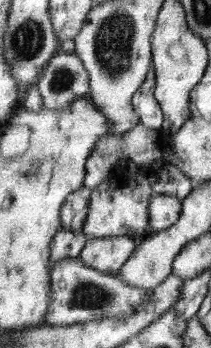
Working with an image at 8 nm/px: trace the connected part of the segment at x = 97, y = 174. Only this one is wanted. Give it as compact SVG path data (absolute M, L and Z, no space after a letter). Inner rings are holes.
M140 123L138 127L128 131L124 137L114 137L114 135L111 135L102 138L96 144L88 160L85 187L94 190L99 185L102 185L110 177L110 173L117 173L119 171L120 161L124 158L134 160L142 169L149 167L152 162L160 159L162 157L162 146L159 142L159 133L160 131L154 131L154 129L146 129Z

